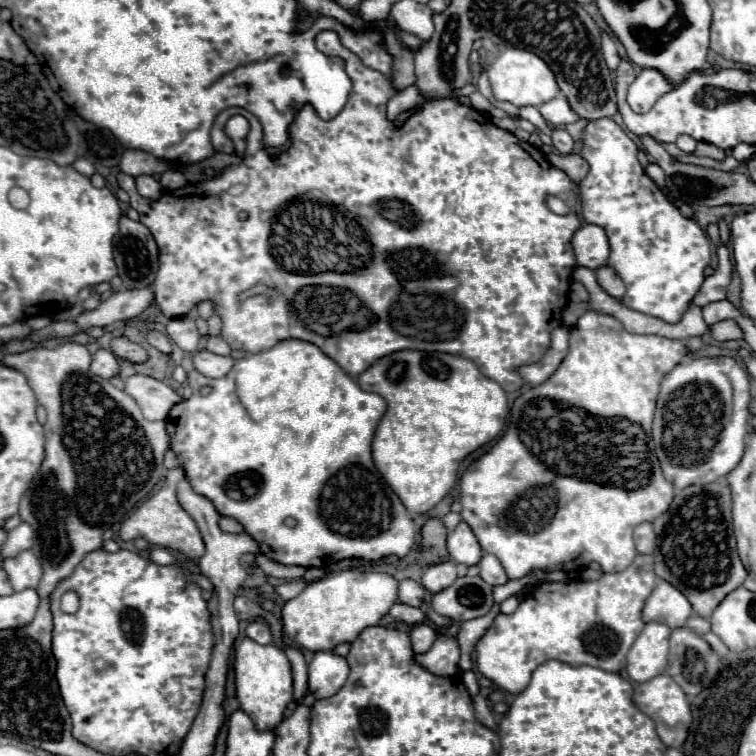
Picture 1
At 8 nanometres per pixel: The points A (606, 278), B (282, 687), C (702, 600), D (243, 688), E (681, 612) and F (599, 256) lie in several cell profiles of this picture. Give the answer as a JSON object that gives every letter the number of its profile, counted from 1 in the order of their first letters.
{"A":1,"B":2,"C":3,"D":2,"E":4,"F":5}

